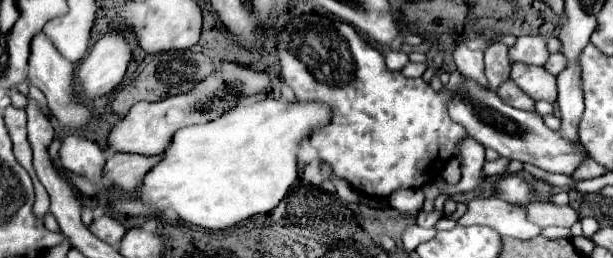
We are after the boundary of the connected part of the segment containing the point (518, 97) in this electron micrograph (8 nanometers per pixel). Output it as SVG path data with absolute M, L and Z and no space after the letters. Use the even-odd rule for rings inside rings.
M507 80L505 84L501 84L497 94L501 96L503 102L513 104L515 108L521 108L521 110L527 110L527 112L535 114L535 100L531 100L513 80Z

